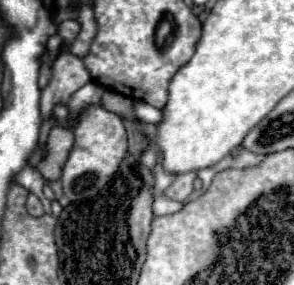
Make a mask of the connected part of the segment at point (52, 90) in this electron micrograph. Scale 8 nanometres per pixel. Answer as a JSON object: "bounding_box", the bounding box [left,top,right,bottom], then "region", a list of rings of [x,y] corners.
{"bounding_box":[40,49,92,121],"region":[[[62,49],[62,53],[56,57],[52,71],[54,71],[52,79],[48,87],[42,89],[42,99],[40,99],[40,113],[44,121],[52,117],[54,105],[66,105],[80,87],[92,81],[88,69],[84,67],[84,61],[68,53],[66,49]]]}

